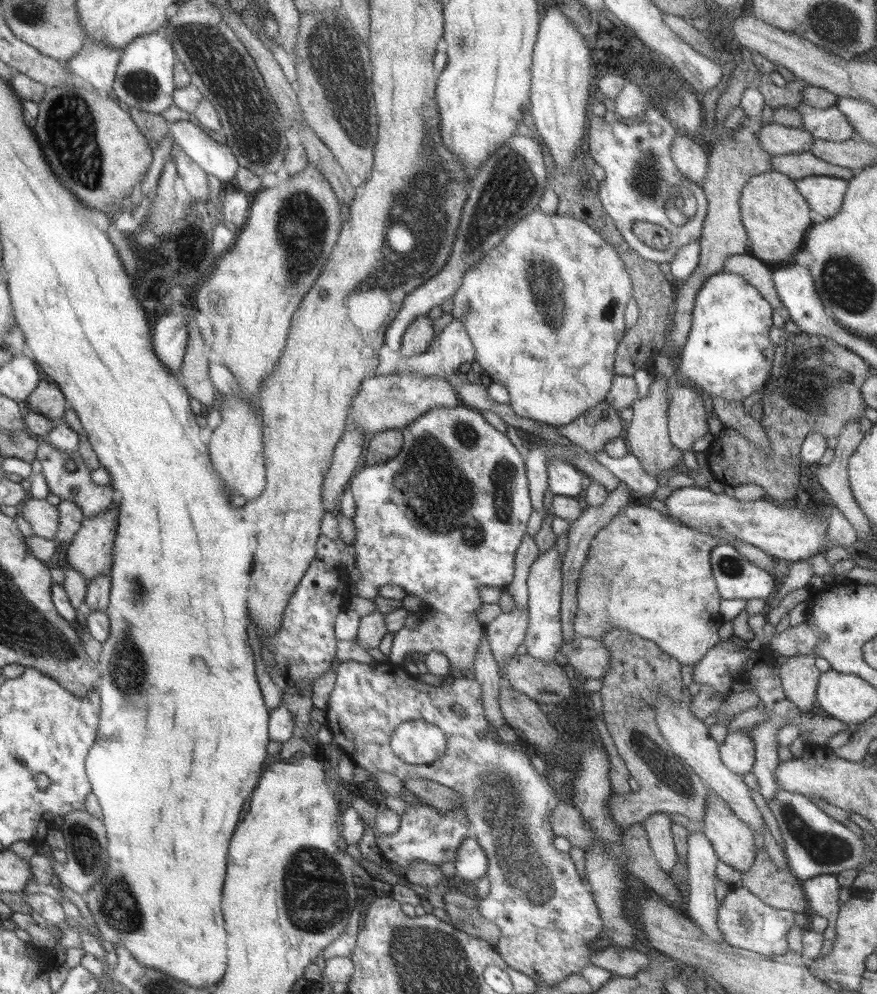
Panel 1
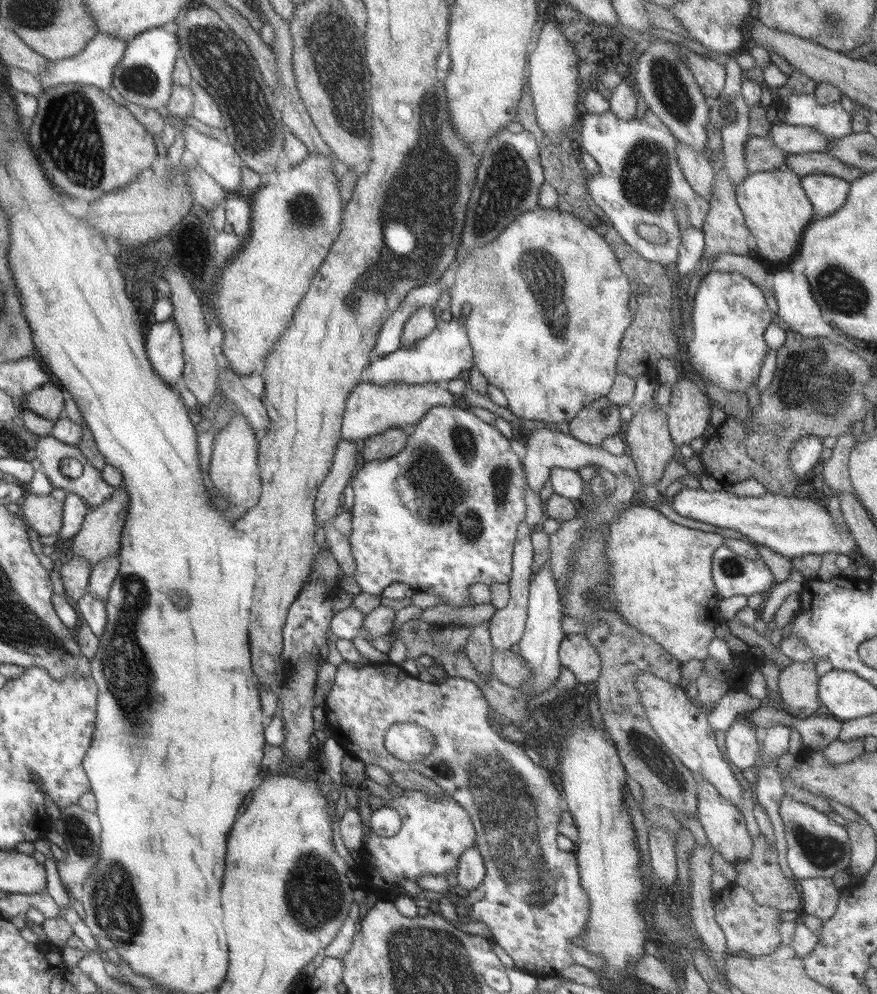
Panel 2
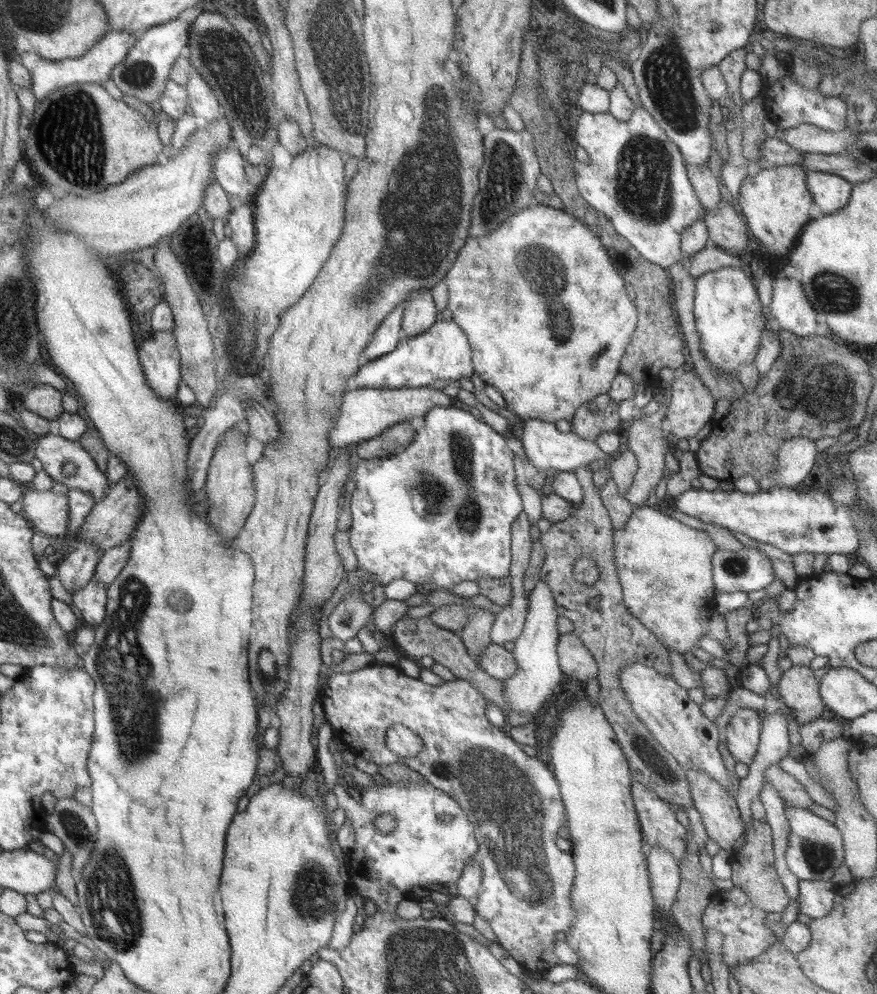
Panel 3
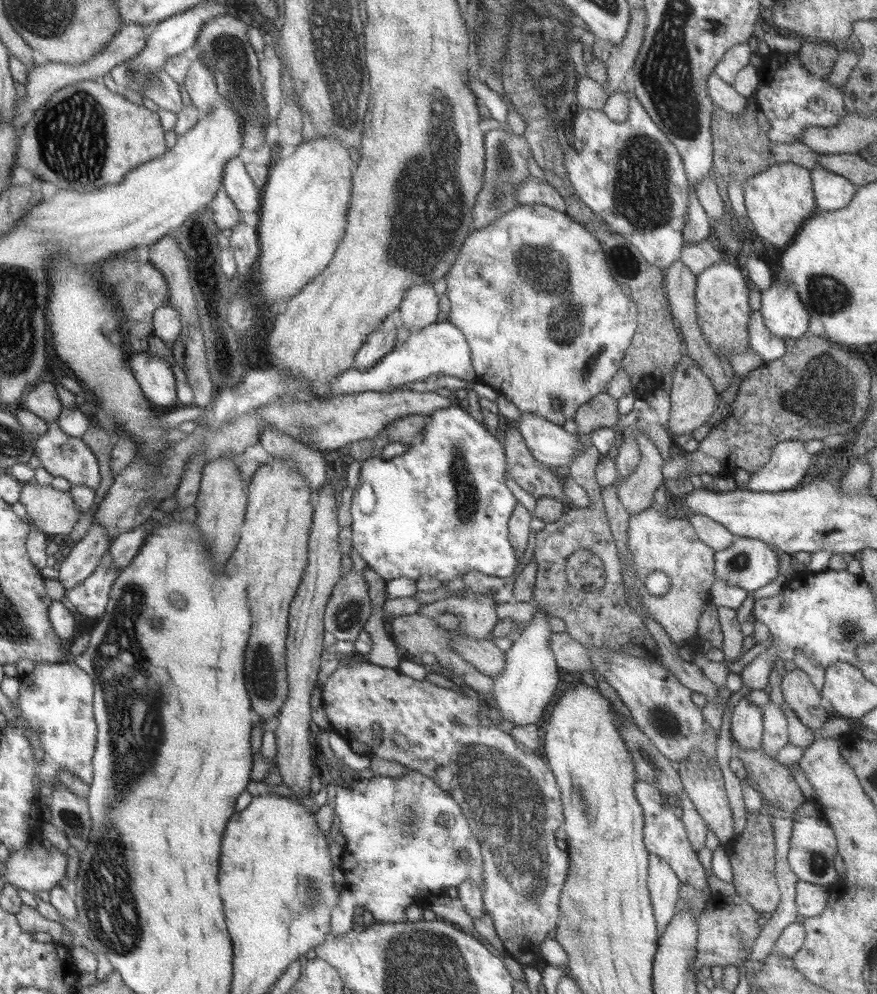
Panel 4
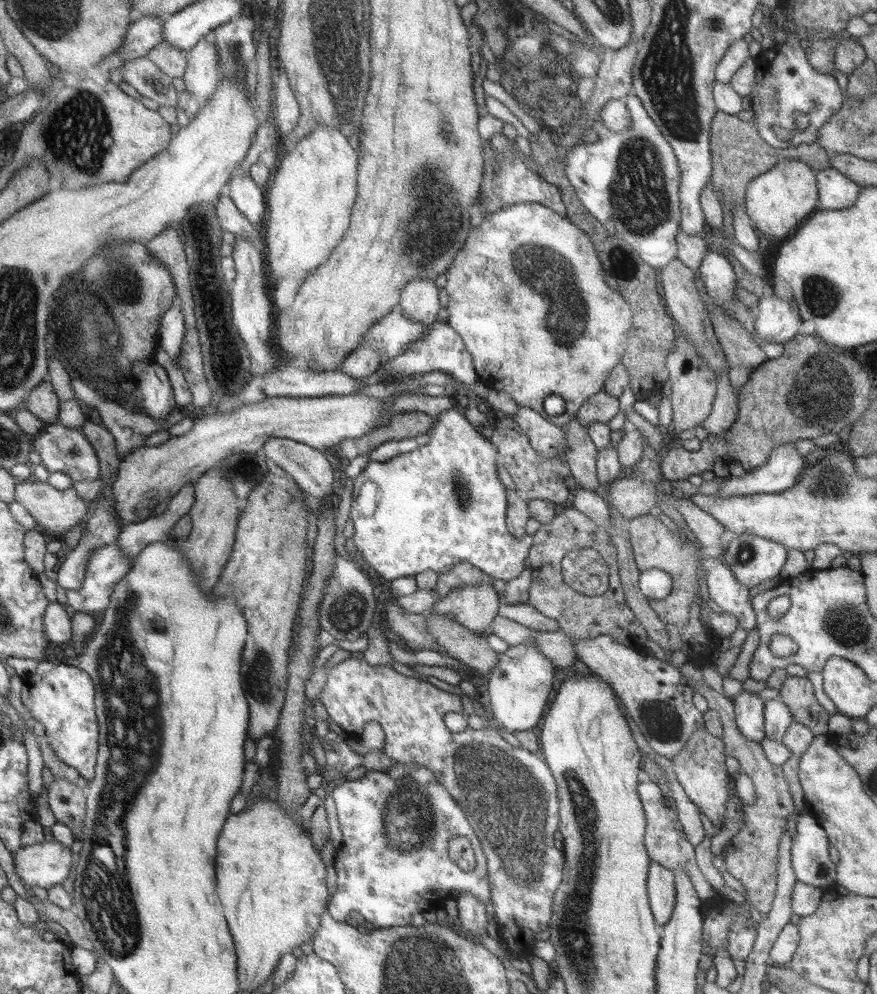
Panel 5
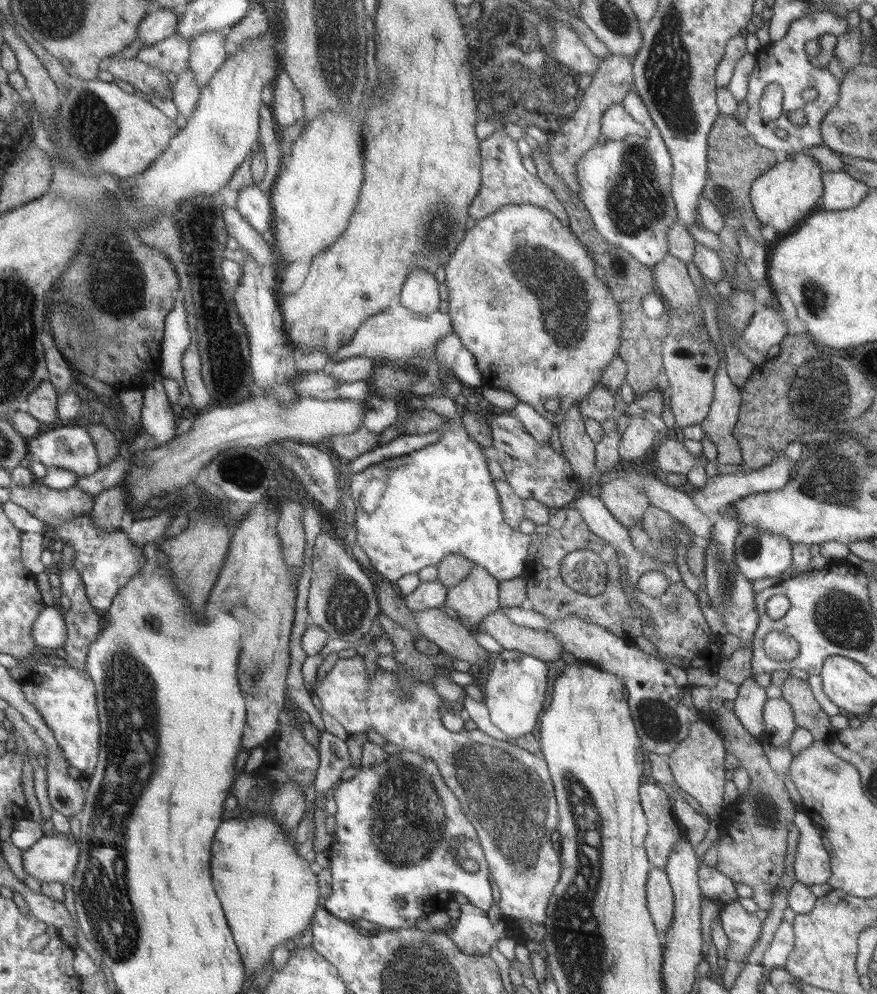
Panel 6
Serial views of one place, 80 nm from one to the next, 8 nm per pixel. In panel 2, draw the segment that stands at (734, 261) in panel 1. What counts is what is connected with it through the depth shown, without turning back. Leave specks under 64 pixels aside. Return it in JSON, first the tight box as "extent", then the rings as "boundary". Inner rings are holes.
{"extent":[710,252,774,294],"boundary":[[[723,252],[715,256],[710,271],[716,272],[738,272],[745,276],[750,282],[753,282],[765,294],[774,294],[774,290],[770,285],[770,274],[766,272],[766,268],[754,260],[756,256],[741,255]]]}

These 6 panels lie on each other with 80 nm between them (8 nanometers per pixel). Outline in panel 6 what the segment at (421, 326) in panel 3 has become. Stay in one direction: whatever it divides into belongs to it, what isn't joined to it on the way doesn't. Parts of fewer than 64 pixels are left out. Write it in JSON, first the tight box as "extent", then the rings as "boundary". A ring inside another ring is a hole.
{"extent":[399,268,440,314],"boundary":[[[425,268],[414,270],[408,276],[399,295],[399,304],[420,314],[432,314],[440,306],[440,284]]]}

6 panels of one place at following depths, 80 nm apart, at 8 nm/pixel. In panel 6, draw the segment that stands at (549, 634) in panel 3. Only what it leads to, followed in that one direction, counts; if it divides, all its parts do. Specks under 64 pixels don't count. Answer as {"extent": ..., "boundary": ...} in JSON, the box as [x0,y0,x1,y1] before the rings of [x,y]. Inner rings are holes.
{"extent":[484,650,548,743],"boundary":[[[504,650],[495,655],[492,668],[484,684],[484,705],[489,710],[493,724],[510,737],[510,742],[515,743],[515,738],[534,732],[538,726],[538,716],[544,708],[548,692],[548,666],[546,661],[519,650]]]}

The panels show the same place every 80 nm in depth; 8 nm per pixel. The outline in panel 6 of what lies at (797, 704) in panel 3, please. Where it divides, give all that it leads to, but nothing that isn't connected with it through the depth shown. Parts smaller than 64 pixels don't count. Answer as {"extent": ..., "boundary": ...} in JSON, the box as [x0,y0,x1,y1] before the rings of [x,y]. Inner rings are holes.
{"extent":[781,676,834,741],"boundary":[[[789,676],[781,692],[792,708],[798,727],[809,730],[816,741],[828,740],[834,734],[831,716],[816,702],[808,681]]]}

